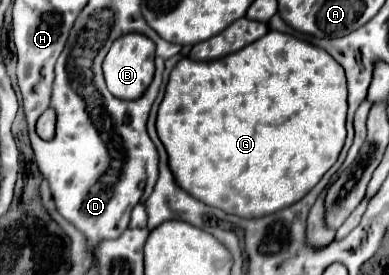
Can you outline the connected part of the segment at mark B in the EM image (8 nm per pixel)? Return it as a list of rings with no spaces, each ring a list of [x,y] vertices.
[[[139,33],[121,35],[111,45],[111,49],[103,61],[103,73],[105,73],[109,91],[119,99],[127,99],[127,101],[139,99],[153,79],[153,71],[155,71],[153,59],[155,59],[155,43],[149,37],[139,35]]]

